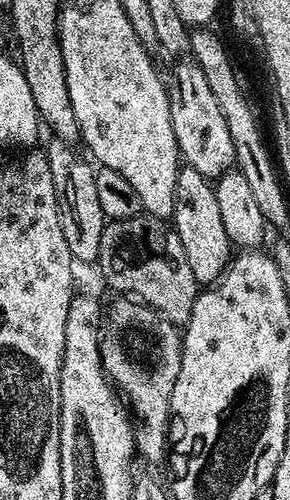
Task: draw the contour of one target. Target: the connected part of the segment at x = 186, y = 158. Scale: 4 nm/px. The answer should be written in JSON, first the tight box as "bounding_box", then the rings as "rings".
{"bounding_box":[169,61,236,181],"rings":[[[187,61],[176,62],[179,64],[176,65],[171,79],[169,75],[173,137],[177,137],[182,162],[197,169],[201,177],[214,181],[236,166],[233,139],[226,125],[225,115],[209,89],[202,69],[194,61],[183,62]]]}

